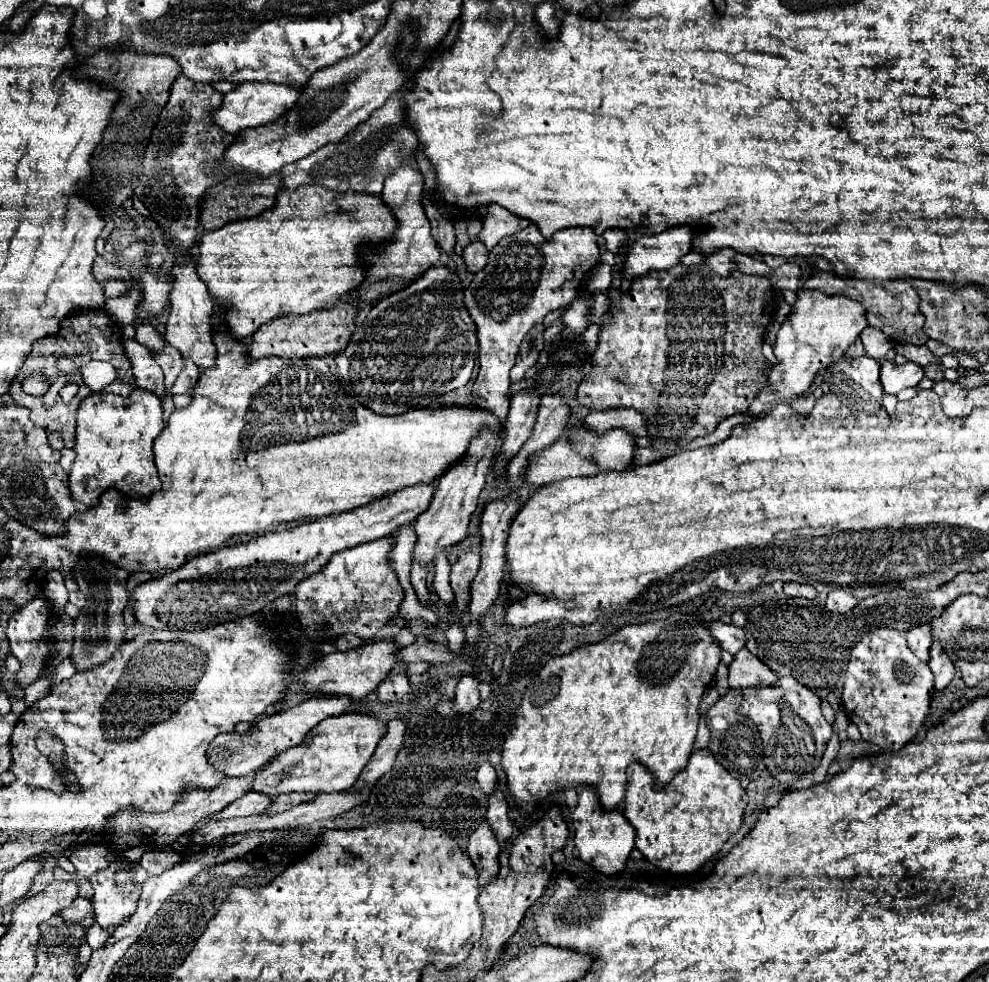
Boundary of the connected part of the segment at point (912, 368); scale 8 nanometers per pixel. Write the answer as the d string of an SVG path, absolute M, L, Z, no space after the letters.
M880 359L880 383L884 393L896 395L906 387L916 387L924 379L924 369L916 363L890 363L886 359Z

